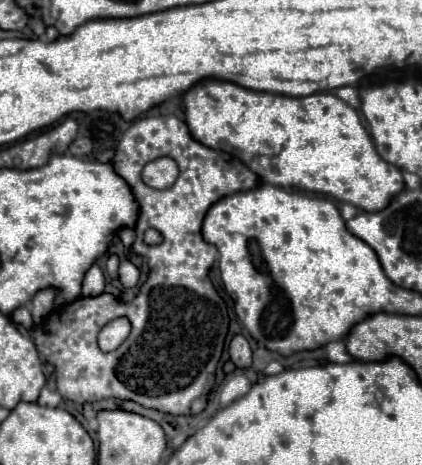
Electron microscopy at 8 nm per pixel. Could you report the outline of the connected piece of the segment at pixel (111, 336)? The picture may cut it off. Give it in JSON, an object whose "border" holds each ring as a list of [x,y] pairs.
{"border":[[[120,317],[106,324],[98,334],[98,345],[102,351],[114,351],[130,335],[130,321]]]}

